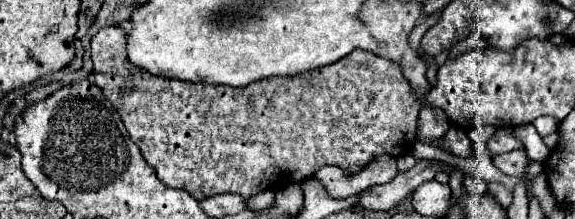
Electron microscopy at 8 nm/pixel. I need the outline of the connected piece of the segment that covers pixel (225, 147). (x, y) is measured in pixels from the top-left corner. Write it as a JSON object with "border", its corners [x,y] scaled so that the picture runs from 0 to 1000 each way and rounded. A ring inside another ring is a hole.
{"border":[[[183,119],[158,174],[165,384],[200,475],[228,639],[270,767],[277,822],[297,858],[325,868],[339,913],[391,877],[433,904],[457,868],[527,831],[569,749],[624,785],[656,712],[677,703],[694,721],[711,703],[722,648],[725,521],[736,493],[732,447],[718,429],[718,402],[690,283],[659,265],[649,237],[617,228],[583,292],[520,329],[513,347],[471,347],[423,402],[402,402],[283,356],[242,320],[221,283],[217,192],[217,137],[207,119]]]}

